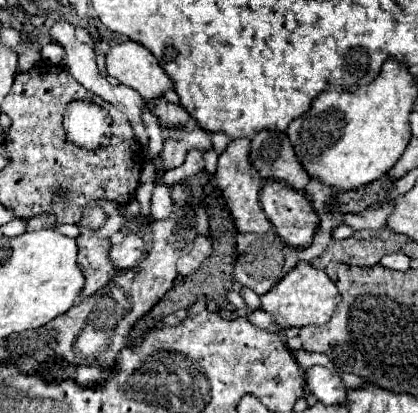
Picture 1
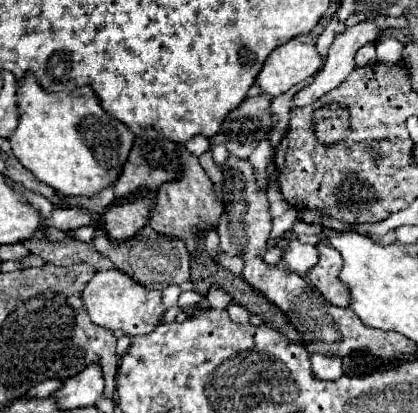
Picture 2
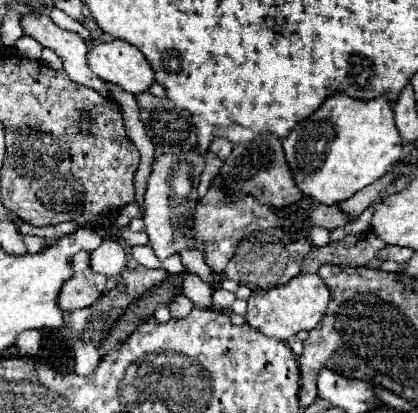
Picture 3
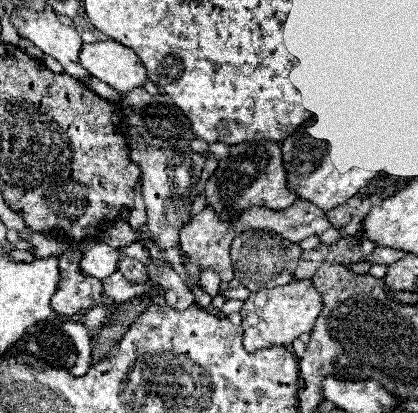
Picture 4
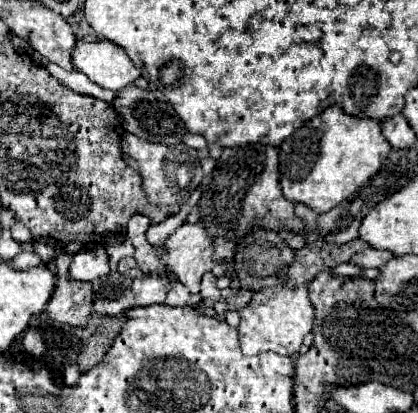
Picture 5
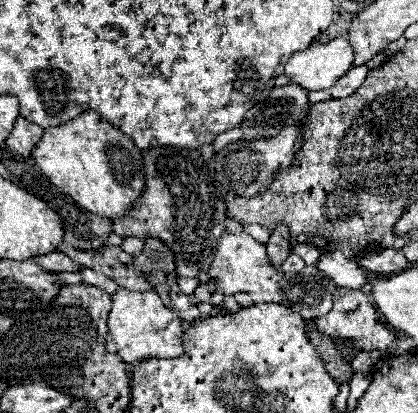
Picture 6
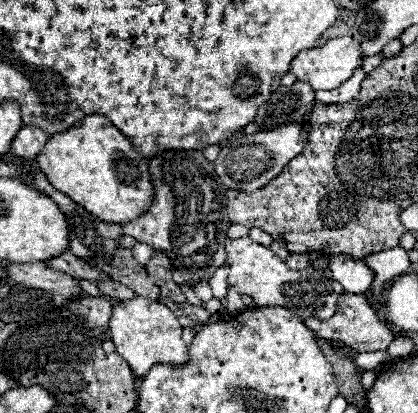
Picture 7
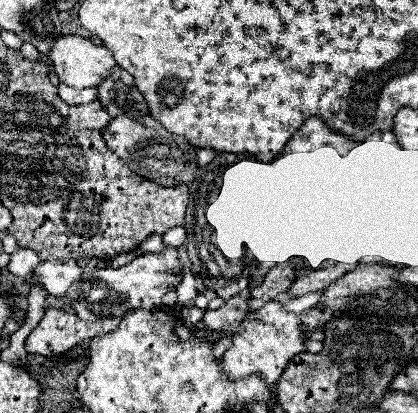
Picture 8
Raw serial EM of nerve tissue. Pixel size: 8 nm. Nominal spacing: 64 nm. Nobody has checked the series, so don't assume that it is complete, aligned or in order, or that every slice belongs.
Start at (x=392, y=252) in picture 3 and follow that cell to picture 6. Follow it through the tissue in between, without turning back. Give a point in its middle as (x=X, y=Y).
(x=56, y=261)

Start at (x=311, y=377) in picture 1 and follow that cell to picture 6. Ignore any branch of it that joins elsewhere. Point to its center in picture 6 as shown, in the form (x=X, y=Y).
(x=36, y=401)

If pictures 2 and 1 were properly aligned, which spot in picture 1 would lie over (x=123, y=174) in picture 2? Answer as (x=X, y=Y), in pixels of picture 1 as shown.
(x=294, y=174)

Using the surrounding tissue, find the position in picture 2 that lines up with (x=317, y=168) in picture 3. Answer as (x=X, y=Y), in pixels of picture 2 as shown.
(x=100, y=168)

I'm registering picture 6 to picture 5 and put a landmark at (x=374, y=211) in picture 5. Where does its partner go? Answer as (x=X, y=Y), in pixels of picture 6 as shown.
(x=43, y=211)

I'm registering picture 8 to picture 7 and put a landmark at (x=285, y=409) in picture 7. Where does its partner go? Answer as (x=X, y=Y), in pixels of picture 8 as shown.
(x=132, y=409)

